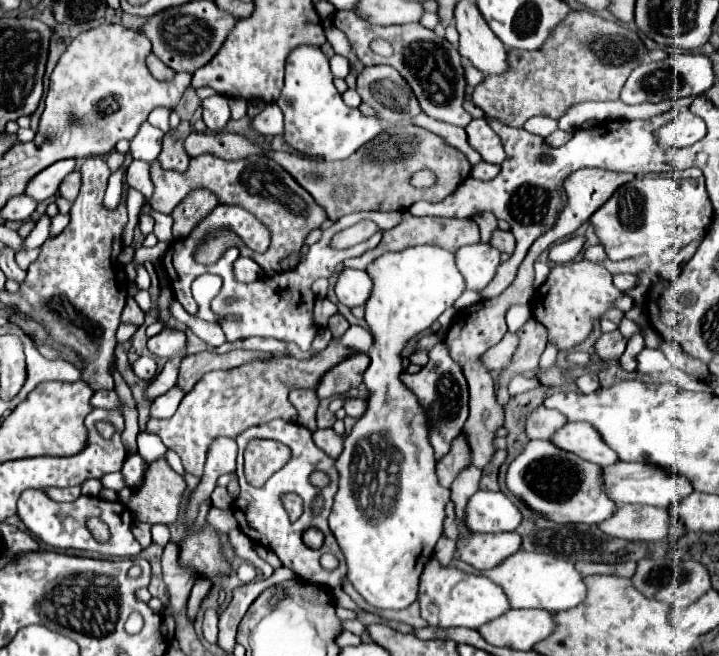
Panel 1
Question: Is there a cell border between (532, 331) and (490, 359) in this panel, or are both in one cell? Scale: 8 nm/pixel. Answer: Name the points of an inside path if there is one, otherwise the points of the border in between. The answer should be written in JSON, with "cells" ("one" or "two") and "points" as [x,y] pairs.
{"cells":"two","points":[[496,375],[500,373],[500,371],[509,363],[511,356],[513,356],[513,352],[515,352],[515,348],[518,344],[518,336],[516,334]]}

